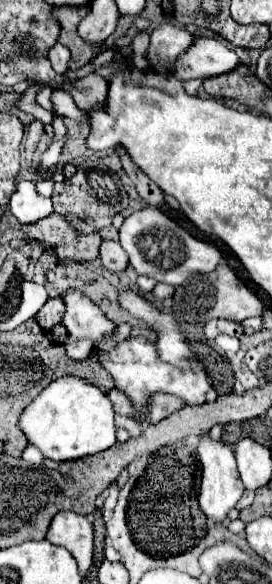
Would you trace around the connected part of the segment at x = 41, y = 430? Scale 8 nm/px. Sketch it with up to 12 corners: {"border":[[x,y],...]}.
{"border":[[62,376],[22,412],[46,458],[74,460],[116,442],[114,404]]}

